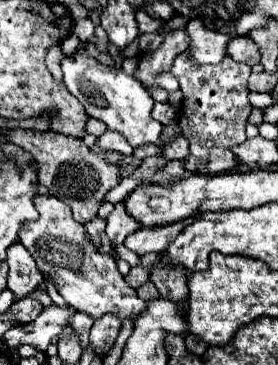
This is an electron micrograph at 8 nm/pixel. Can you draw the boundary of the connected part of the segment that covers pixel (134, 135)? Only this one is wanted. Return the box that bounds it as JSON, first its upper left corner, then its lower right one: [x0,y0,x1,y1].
[62,45,166,149]

